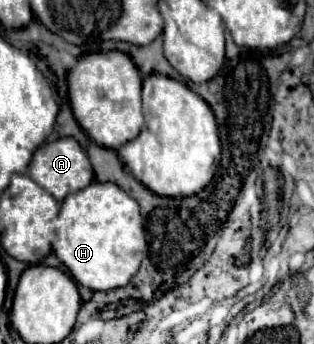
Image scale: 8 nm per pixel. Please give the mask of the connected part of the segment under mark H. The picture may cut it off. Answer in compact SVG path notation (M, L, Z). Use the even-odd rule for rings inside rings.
M92 182L84 190L68 194L60 204L60 214L54 224L54 254L70 270L76 282L92 292L108 292L126 286L138 272L148 248L138 202L114 184Z

